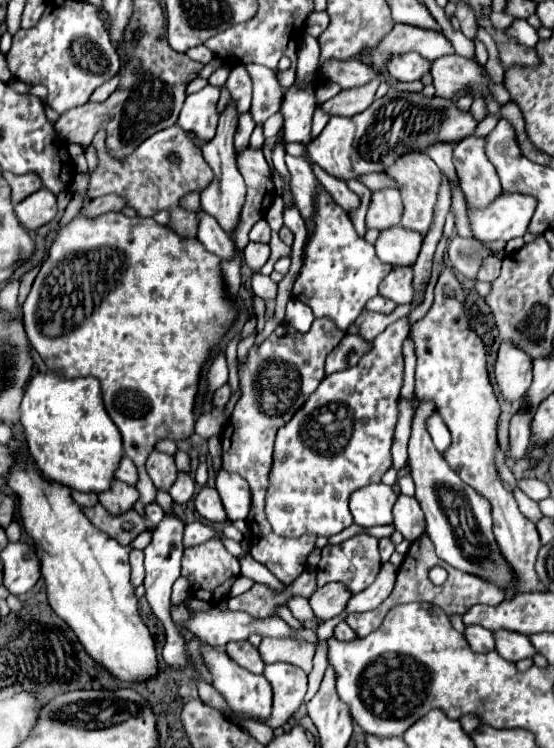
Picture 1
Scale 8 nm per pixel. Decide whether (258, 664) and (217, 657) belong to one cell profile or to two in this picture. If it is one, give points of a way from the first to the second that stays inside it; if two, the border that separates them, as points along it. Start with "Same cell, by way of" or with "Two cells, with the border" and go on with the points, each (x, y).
Two cells, with the border (224, 647), (229, 658), (234, 660), (239, 666), (253, 674), (263, 675)

